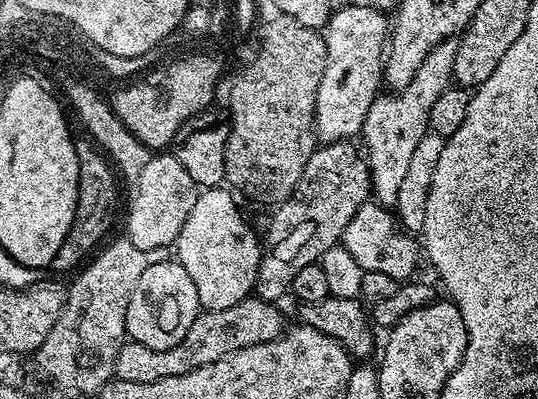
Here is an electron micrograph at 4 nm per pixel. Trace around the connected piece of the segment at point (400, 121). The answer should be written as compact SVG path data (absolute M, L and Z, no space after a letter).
M447 39L437 46L421 61L421 69L413 73L413 81L405 85L405 89L394 93L376 95L373 105L369 105L369 113L363 122L361 132L362 150L365 152L367 168L371 174L371 193L374 202L388 209L394 208L397 193L401 190L401 181L409 169L409 161L413 157L413 149L417 149L421 137L429 133L429 109L433 109L437 97L445 93L445 89L453 83L453 57L457 53L455 39Z

